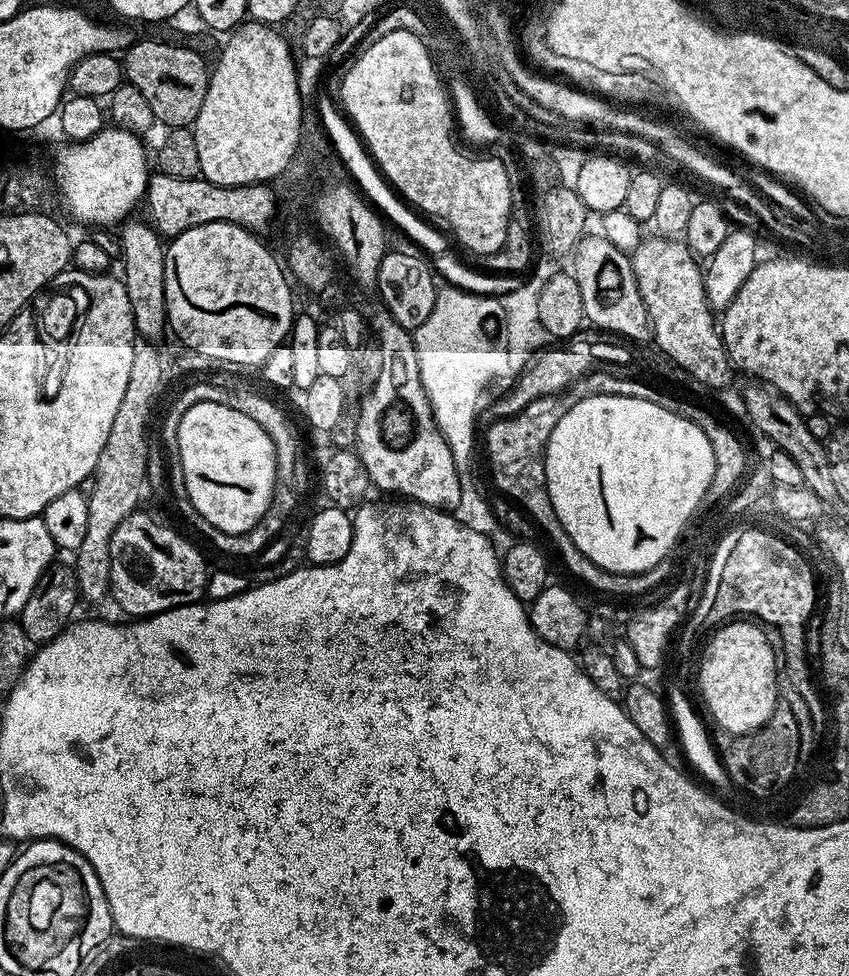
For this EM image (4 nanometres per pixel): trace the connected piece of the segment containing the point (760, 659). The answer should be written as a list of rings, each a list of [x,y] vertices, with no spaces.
[[[729,622],[712,633],[703,649],[704,661],[700,664],[698,679],[702,704],[708,707],[710,715],[716,719],[716,728],[731,732],[733,736],[742,736],[757,732],[770,718],[774,710],[778,693],[776,693],[776,676],[778,680],[778,652],[770,639],[769,633],[759,624],[751,622]]]

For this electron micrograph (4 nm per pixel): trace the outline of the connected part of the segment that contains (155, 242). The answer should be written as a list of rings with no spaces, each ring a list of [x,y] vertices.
[[[128,222],[119,229],[120,255],[124,273],[122,279],[126,294],[132,303],[134,326],[145,341],[159,341],[159,336],[168,328],[168,311],[166,310],[166,270],[164,269],[165,245],[155,228],[144,224]]]

